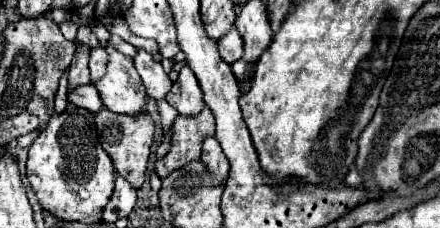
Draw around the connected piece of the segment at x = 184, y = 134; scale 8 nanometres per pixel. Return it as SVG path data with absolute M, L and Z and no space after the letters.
M205 108L195 118L177 116L173 124L173 146L169 154L165 154L155 162L157 176L165 178L175 170L185 168L189 162L199 160L203 140L213 134L215 134L215 118L209 108Z

